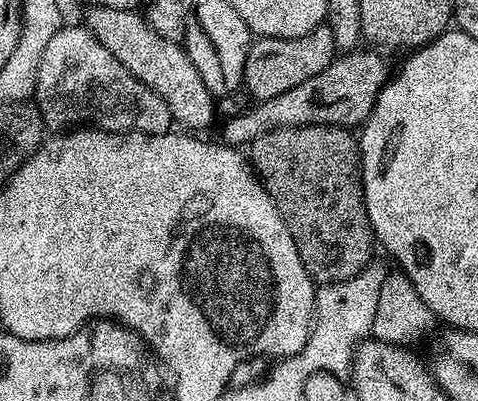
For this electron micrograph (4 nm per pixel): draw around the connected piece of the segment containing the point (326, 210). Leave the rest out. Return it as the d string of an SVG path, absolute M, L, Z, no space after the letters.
M297 125L268 131L248 146L248 161L253 172L276 203L284 219L284 227L288 227L292 243L296 243L296 251L300 251L304 271L308 271L318 285L340 283L360 275L375 256L374 229L370 226L362 190L360 141L350 133L353 132L341 125Z

